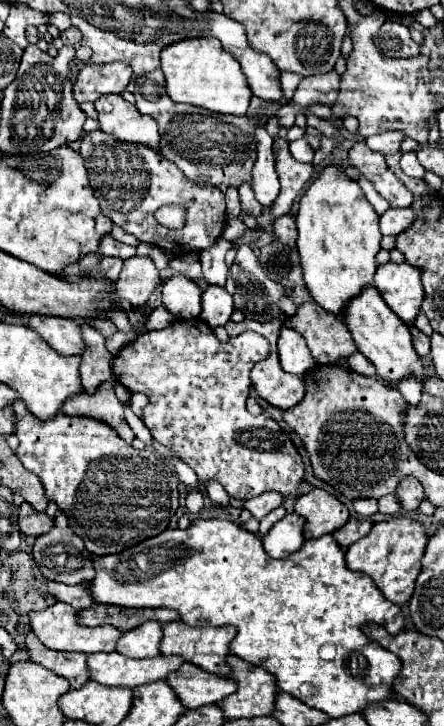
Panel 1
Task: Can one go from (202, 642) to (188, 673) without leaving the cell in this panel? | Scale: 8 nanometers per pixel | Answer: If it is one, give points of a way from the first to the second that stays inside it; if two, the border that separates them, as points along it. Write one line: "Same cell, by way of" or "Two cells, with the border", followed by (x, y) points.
Two cells, with the border (185, 662), (194, 663), (194, 665), (202, 667), (202, 669), (205, 669), (210, 673), (221, 675), (222, 677), (230, 676)

